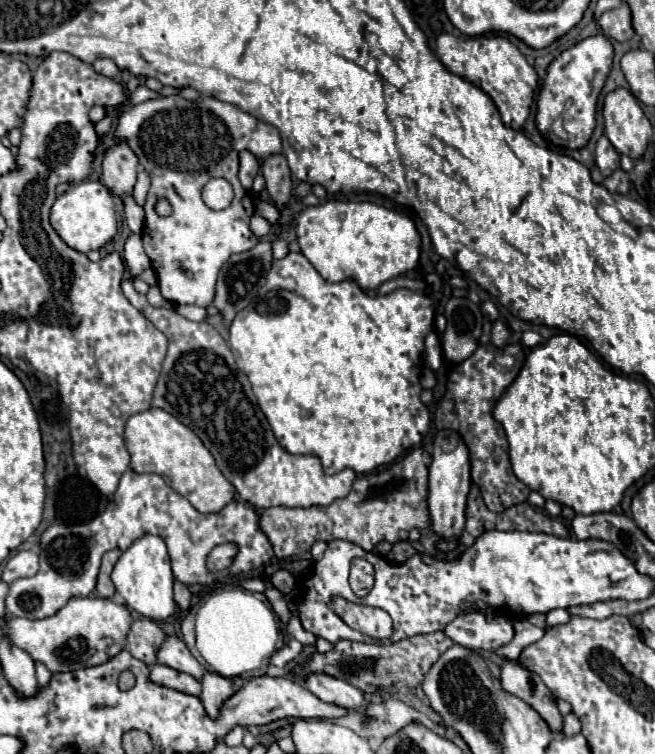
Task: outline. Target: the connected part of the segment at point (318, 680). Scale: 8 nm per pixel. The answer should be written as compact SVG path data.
M324 672L306 674L304 686L312 694L316 694L322 702L338 704L338 706L344 706L344 708L356 710L356 712L360 712L360 708L366 706L366 700L364 700L364 696L362 696L362 692L358 688L354 688L346 680L334 678L334 676L324 674Z

